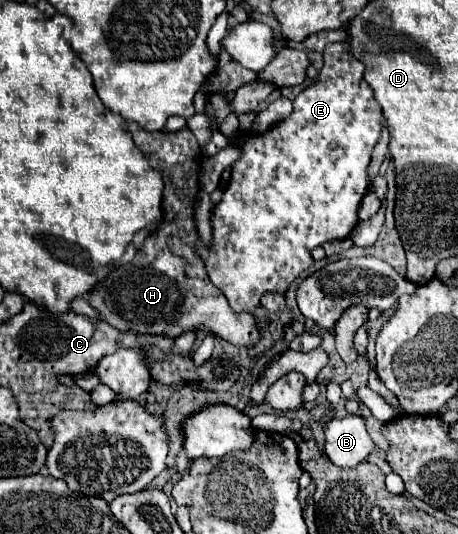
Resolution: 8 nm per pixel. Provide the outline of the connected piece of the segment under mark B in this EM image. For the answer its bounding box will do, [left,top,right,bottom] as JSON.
[325,414,373,468]

